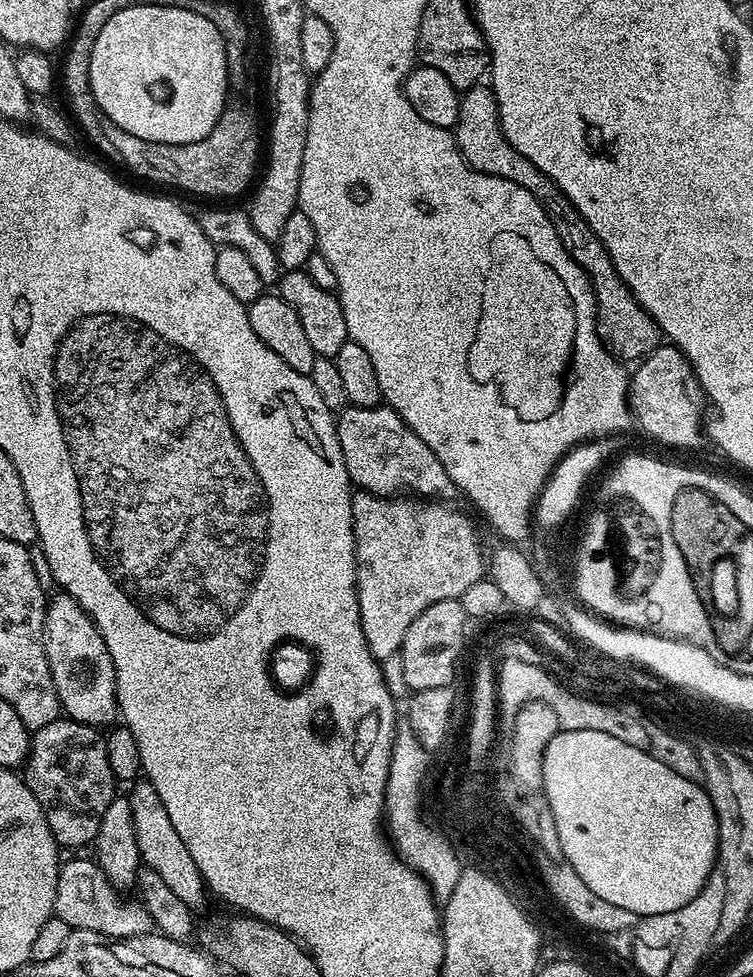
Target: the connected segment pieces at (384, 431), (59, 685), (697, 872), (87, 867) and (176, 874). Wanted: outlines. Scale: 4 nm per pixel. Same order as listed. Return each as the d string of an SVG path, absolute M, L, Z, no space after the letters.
M348 406L335 417L335 421L348 478L357 489L385 498L397 494L415 494L420 498L448 498L448 495L453 495L450 478L446 470L442 470L442 462L434 458L434 450L430 450L414 430L404 425L394 409L387 406Z
M56 594L49 599L48 610L44 614L44 649L46 662L50 662L50 674L54 678L54 690L60 699L60 707L67 719L88 724L94 729L103 729L103 724L111 725L117 719L116 707L116 671L110 658L110 650L106 650L106 642L98 630L98 626L78 606L73 596Z
M563 730L557 731L557 736L543 745L544 758L544 785L542 793L549 802L553 818L557 822L558 842L562 844L563 859L606 902L613 904L621 913L633 912L636 918L650 915L662 915L667 911L678 910L694 898L705 883L708 876L718 864L717 852L719 850L719 822L716 820L715 808L712 799L706 790L695 780L676 774L658 758L652 757L648 750L637 748L635 743L610 738L610 734L598 734L598 730Z
M65 859L58 874L58 886L54 894L54 914L59 920L66 922L69 929L94 930L103 936L111 936L114 940L125 940L153 931L152 919L144 909L144 905L139 902L131 904L119 895L121 893L118 888L108 880L95 859Z
M147 780L135 781L129 788L131 790L128 791L126 797L132 811L141 863L154 870L188 908L199 910L203 906L205 898L208 898L207 887L198 866L194 863L194 858L190 857L189 851L183 845L182 838L175 833L174 826L170 823L170 816L161 798L158 797L157 791Z

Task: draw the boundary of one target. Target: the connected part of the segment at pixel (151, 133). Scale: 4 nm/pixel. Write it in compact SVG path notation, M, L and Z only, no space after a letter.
M142 2L138 6L130 6L126 12L116 12L112 20L105 20L104 26L98 30L98 38L92 47L90 54L90 86L97 104L103 108L103 115L110 118L111 123L120 124L122 130L136 132L138 138L155 140L157 142L191 142L206 138L211 132L217 119L224 115L226 103L224 104L225 79L225 56L224 40L217 35L214 27L208 21L201 18L199 14L177 11L171 3L168 4L148 4Z

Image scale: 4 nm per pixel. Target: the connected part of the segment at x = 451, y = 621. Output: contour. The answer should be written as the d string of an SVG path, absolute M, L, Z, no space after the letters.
M459 600L434 602L434 606L426 606L426 610L422 610L422 614L410 622L410 630L406 630L399 652L405 682L413 693L432 690L434 684L441 684L444 680L453 682L457 679L456 663L464 652L464 624L468 623L469 618Z

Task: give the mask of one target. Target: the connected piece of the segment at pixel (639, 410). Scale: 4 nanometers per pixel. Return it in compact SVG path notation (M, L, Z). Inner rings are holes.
M667 342L661 343L635 368L628 381L628 406L635 427L640 427L645 432L641 433L657 445L696 448L700 443L705 443L706 397L690 362L679 348Z

